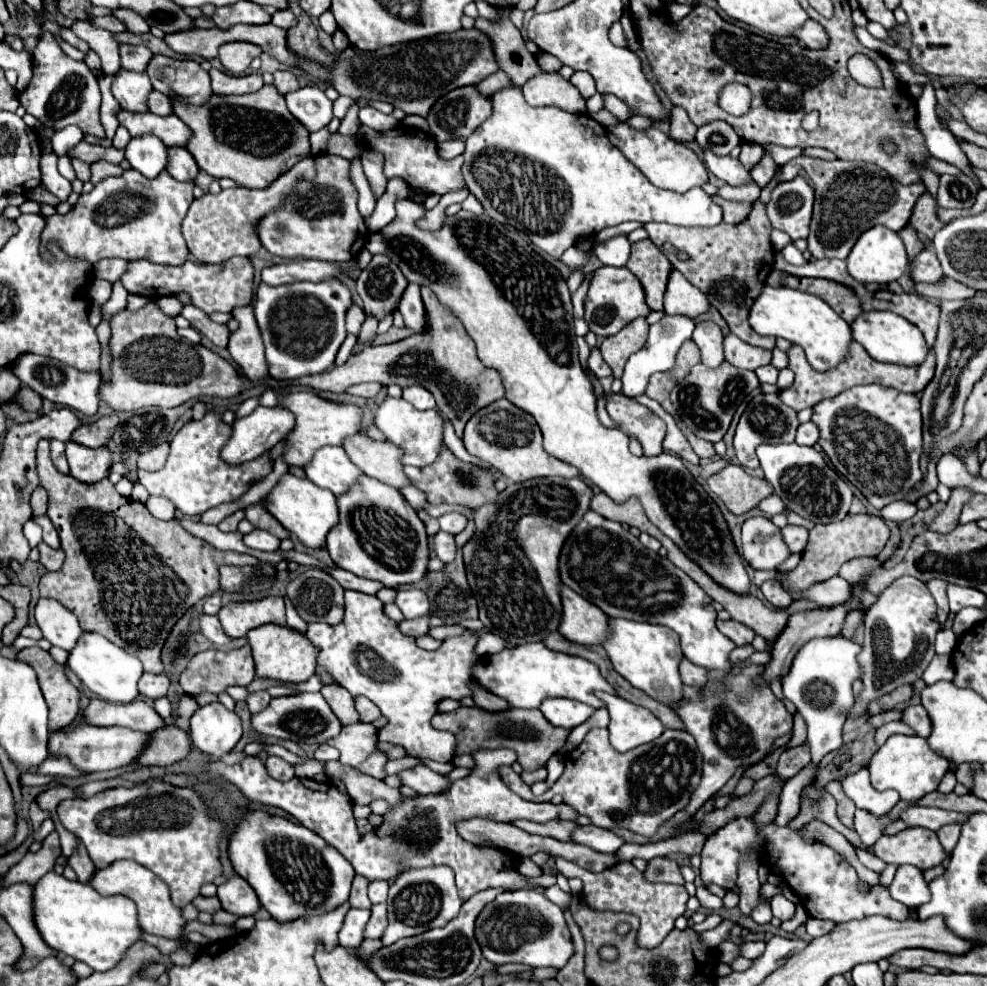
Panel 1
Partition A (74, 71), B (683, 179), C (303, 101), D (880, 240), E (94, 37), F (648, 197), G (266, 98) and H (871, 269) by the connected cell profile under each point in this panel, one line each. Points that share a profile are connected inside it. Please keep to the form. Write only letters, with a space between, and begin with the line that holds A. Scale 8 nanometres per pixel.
A
B
C
D H
E
F
G

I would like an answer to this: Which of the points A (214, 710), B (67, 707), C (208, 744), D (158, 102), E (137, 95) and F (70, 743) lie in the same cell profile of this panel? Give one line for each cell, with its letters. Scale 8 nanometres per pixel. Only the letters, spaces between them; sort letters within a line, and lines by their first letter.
A C
B
D
E
F

